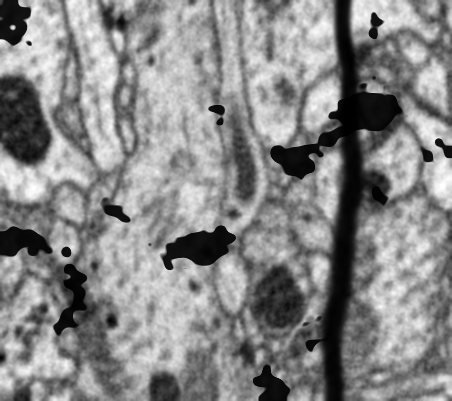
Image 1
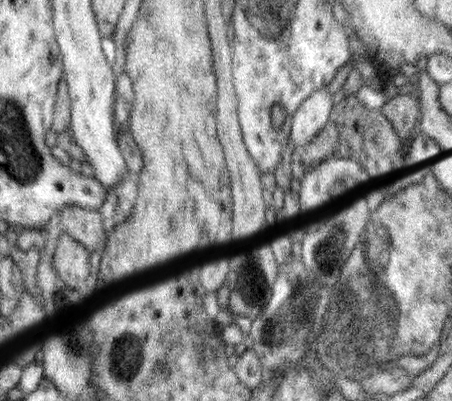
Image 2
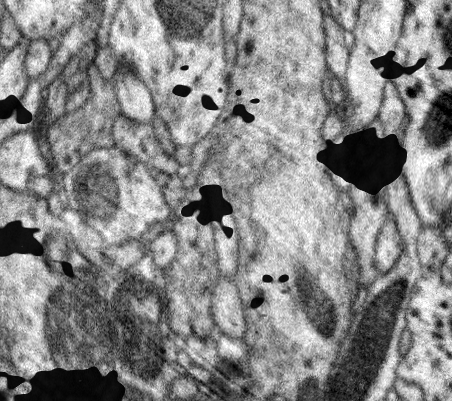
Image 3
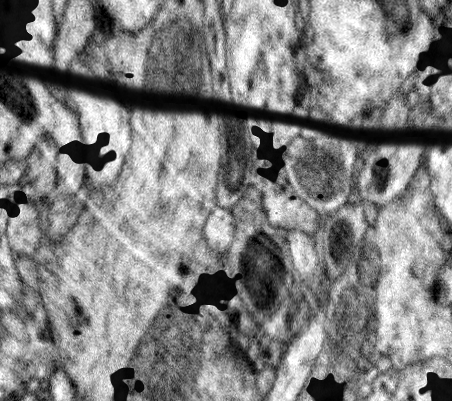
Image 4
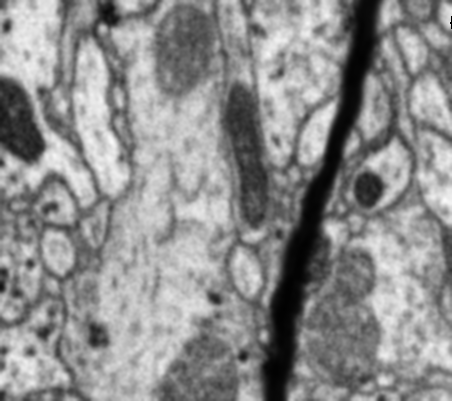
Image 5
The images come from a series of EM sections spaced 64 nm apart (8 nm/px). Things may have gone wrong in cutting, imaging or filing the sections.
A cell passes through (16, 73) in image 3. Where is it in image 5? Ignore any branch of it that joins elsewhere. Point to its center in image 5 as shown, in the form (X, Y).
(430, 104)

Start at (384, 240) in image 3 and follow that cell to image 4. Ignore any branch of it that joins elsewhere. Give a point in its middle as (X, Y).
(22, 229)

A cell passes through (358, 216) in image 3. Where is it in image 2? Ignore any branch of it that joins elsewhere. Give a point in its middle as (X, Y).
(84, 225)

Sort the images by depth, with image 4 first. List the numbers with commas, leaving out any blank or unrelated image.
4, 5, 1, 2, 3

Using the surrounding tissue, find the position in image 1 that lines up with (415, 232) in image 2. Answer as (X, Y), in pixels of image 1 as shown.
(406, 244)

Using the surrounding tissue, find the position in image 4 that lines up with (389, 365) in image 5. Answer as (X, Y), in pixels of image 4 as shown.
(389, 351)

